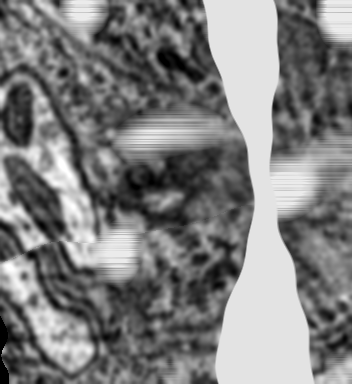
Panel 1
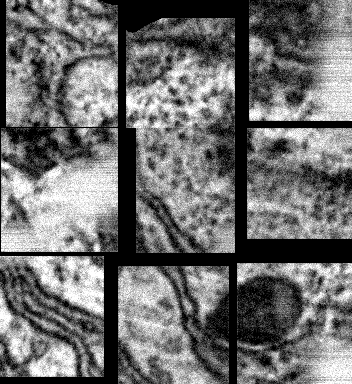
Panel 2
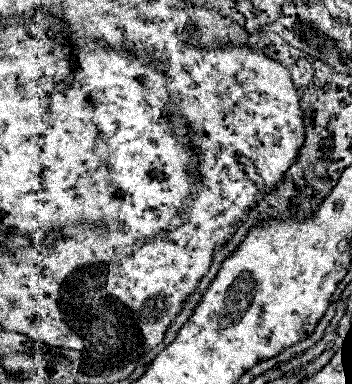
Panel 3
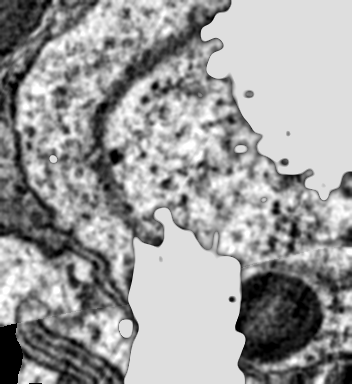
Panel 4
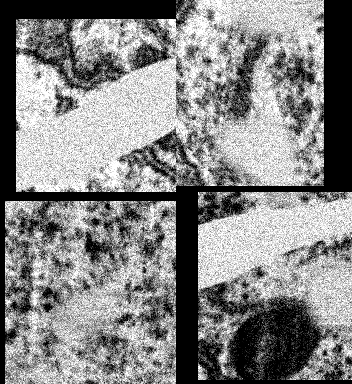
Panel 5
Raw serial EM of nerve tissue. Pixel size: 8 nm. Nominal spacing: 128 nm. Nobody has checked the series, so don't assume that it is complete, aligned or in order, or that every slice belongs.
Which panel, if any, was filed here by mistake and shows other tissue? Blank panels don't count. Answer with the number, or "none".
none

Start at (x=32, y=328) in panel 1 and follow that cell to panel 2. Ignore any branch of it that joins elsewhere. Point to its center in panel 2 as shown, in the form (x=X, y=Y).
(x=49, y=365)

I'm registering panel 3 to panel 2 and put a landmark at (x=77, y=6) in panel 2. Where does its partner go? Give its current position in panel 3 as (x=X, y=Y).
(x=262, y=11)

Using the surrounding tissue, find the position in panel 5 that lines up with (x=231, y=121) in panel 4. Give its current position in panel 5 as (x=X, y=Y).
(x=73, y=291)

